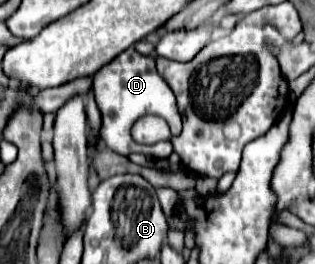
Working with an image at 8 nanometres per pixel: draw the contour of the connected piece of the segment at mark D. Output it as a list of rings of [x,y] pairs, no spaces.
[[[134,47],[126,49],[124,53],[120,53],[116,59],[112,59],[108,65],[104,65],[94,75],[92,91],[94,91],[94,99],[96,99],[96,105],[100,107],[100,115],[102,115],[100,135],[112,151],[116,151],[118,155],[142,153],[142,155],[148,155],[154,159],[170,157],[170,153],[172,153],[170,141],[160,141],[156,145],[132,145],[132,135],[130,135],[132,123],[138,117],[148,115],[148,113],[160,115],[166,121],[170,121],[172,135],[178,135],[182,131],[182,119],[180,119],[180,111],[176,107],[176,97],[174,97],[172,89],[168,87],[168,83],[164,83],[164,79],[158,75],[154,57],[144,57]]]

